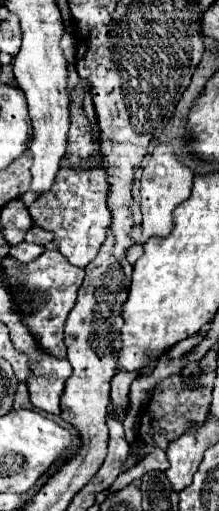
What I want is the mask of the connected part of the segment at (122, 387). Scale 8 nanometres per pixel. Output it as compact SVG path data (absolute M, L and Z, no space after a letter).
M119 370L113 378L111 378L111 404L115 414L121 414L121 418L127 414L129 410L129 384L137 378L137 372L127 372L127 370Z

